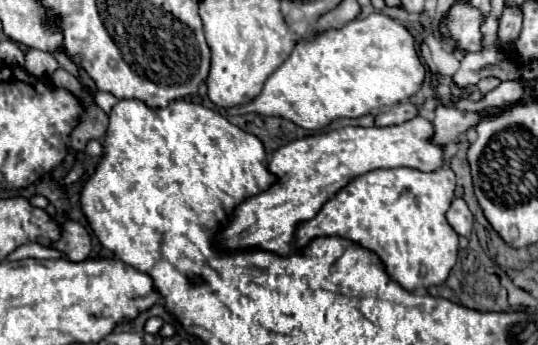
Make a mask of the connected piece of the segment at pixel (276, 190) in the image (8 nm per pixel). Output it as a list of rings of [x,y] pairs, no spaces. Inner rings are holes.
[[[416,116],[408,122],[386,128],[346,126],[292,140],[290,144],[278,148],[270,160],[270,172],[280,176],[280,180],[266,192],[248,198],[234,210],[230,222],[220,230],[220,248],[260,248],[288,256],[294,250],[296,228],[314,218],[318,210],[356,176],[378,168],[406,166],[422,172],[442,168],[446,162],[446,152],[442,146],[430,142],[432,136],[434,124],[424,116]]]

